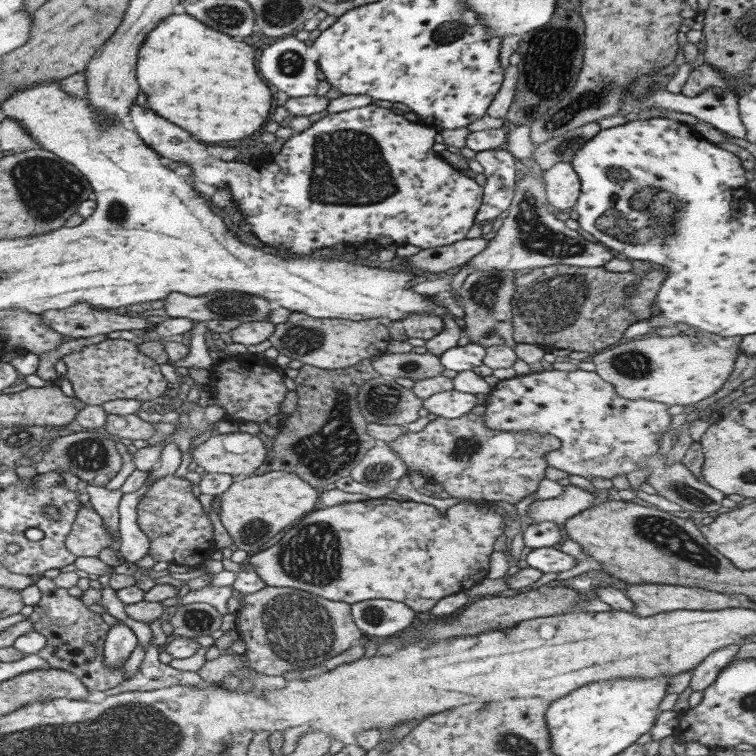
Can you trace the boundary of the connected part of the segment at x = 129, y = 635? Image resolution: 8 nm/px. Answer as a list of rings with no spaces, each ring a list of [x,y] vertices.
[[[124,622],[109,627],[103,649],[104,669],[114,670],[125,664],[137,648],[137,637]]]

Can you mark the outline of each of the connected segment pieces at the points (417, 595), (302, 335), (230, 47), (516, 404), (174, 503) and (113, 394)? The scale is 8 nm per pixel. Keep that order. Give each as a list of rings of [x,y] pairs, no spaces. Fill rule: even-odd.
[[[387,497],[370,499],[359,498],[354,502],[346,502],[337,506],[318,507],[296,524],[292,530],[288,530],[286,535],[276,542],[274,546],[269,546],[267,550],[250,555],[250,564],[254,567],[256,575],[264,580],[270,587],[283,587],[288,589],[304,590],[305,592],[316,594],[331,601],[345,602],[349,605],[355,602],[362,602],[370,599],[390,599],[403,602],[416,613],[429,612],[429,610],[444,596],[458,594],[476,586],[483,579],[487,578],[490,567],[490,555],[494,552],[494,543],[504,533],[505,519],[496,513],[495,508],[485,502],[482,506],[473,505],[469,502],[459,502],[456,506],[450,506],[446,512],[440,512],[434,506],[427,506],[424,503],[415,501],[402,501]]]
[[[291,314],[286,322],[275,325],[269,338],[279,354],[305,365],[334,370],[348,368],[361,360],[384,354],[390,344],[390,333],[378,320],[350,322],[341,318],[312,318],[306,314]]]
[[[174,13],[158,22],[158,26],[146,36],[138,54],[137,78],[142,92],[148,96],[148,102],[152,102],[148,104],[148,108],[152,108],[158,116],[188,130],[192,136],[202,140],[202,143],[244,140],[268,120],[272,98],[275,95],[272,86],[268,86],[266,80],[258,74],[258,70],[254,70],[254,54],[256,50],[246,42],[233,40],[228,34],[205,26],[188,13]]]
[[[552,369],[550,371],[531,372],[527,375],[518,375],[510,379],[501,380],[492,392],[483,398],[482,402],[484,402],[485,405],[485,412],[482,415],[484,425],[506,432],[524,433],[530,431],[532,433],[546,433],[555,436],[560,440],[560,448],[556,451],[548,452],[548,454],[544,456],[546,457],[546,461],[548,461],[548,466],[564,470],[570,475],[578,474],[578,476],[584,476],[584,478],[588,480],[592,480],[592,478],[606,478],[606,480],[609,478],[612,480],[612,478],[616,478],[616,476],[626,476],[629,472],[634,472],[640,464],[648,465],[652,454],[656,454],[658,448],[660,448],[658,443],[660,442],[662,432],[670,426],[673,418],[668,411],[668,405],[646,399],[632,400],[626,397],[620,397],[618,392],[616,392],[616,387],[612,383],[606,382],[596,371],[590,372],[581,369],[570,372]]]
[[[168,475],[158,479],[137,505],[139,526],[151,539],[154,560],[168,561],[173,568],[200,568],[210,558],[214,547],[214,530],[200,498],[192,493],[192,483],[184,477]]]
[[[105,339],[84,347],[61,359],[65,376],[72,383],[75,397],[88,404],[99,404],[116,399],[140,400],[143,404],[162,396],[170,383],[160,371],[160,365],[138,350],[138,345],[124,339]]]

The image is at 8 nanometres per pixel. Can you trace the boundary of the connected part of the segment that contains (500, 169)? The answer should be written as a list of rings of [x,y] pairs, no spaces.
[[[505,146],[477,152],[475,160],[484,167],[486,175],[482,204],[474,220],[478,224],[483,220],[492,221],[509,209],[515,191],[516,159]]]

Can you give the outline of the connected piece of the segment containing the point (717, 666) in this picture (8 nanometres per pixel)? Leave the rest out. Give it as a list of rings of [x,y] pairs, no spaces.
[[[724,646],[708,654],[708,657],[693,670],[691,688],[696,691],[710,686],[718,678],[720,671],[733,662],[740,648],[741,646]]]

